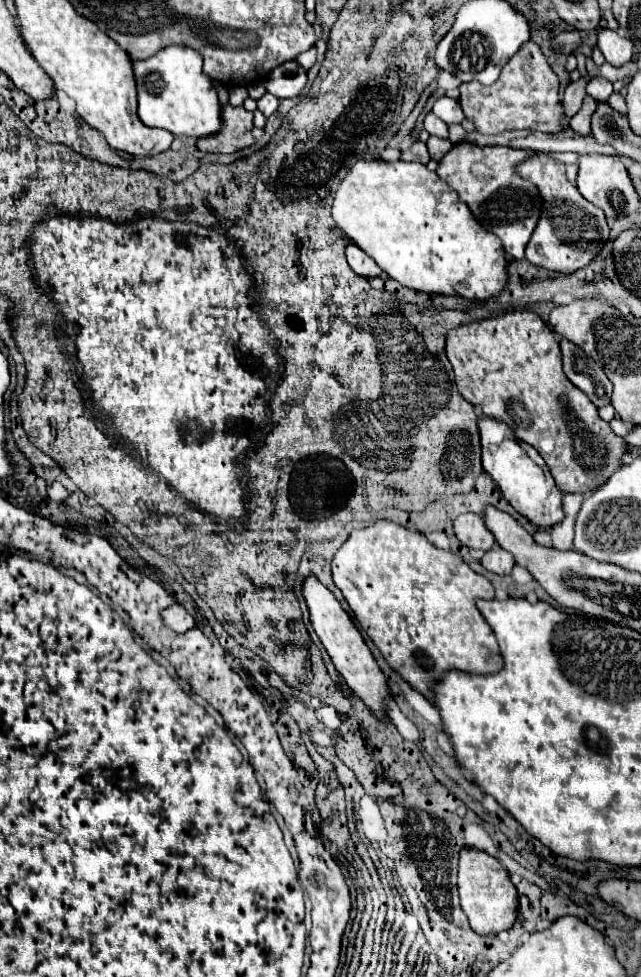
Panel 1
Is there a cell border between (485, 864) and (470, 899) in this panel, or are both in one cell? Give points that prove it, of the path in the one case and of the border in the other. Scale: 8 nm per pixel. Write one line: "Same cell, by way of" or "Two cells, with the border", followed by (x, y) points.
Same cell, by way of (476, 883)

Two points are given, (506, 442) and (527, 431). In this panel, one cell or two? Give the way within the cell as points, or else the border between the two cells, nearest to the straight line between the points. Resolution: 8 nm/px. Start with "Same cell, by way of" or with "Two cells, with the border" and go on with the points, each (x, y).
Two cells, with the border (481, 415), (490, 416), (492, 419), (504, 422), (520, 441), (530, 444), (547, 463), (551, 476), (555, 479), (562, 493)

